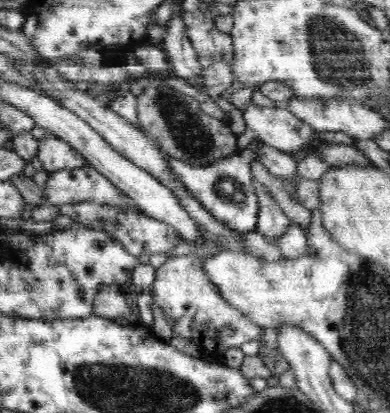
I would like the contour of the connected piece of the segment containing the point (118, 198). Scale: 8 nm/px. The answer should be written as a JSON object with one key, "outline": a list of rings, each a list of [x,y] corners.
{"outline":[[[90,165],[53,172],[42,189],[48,206],[94,201],[115,208],[140,210],[136,202]]]}

